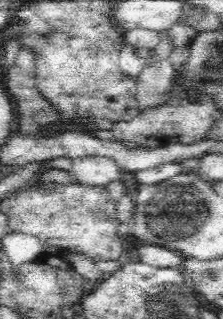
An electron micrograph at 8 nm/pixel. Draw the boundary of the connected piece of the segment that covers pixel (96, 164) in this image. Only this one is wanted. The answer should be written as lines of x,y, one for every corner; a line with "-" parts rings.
86,155
70,159
71,171
68,173
85,186
106,186
119,181
122,170
111,156

